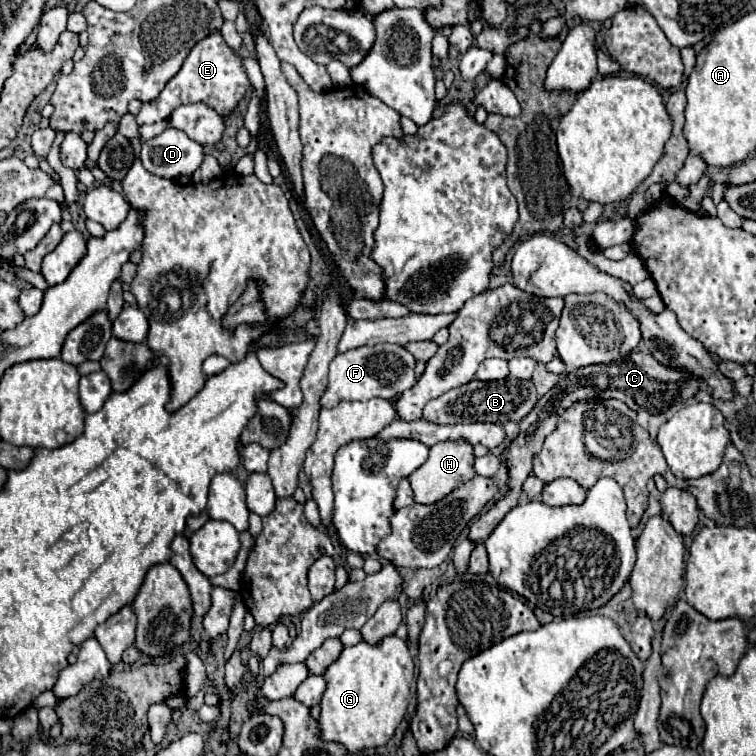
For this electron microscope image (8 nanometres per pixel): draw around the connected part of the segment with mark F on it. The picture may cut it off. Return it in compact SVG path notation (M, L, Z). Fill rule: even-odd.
M379 343L371 347L357 347L345 353L339 353L331 361L329 385L321 397L323 407L335 407L339 401L367 401L373 397L395 399L405 389L411 389L417 383L415 375L415 357L401 345Z

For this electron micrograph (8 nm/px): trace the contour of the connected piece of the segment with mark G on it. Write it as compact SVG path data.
M395 635L385 637L375 647L365 641L345 647L339 659L329 665L323 675L327 691L323 693L321 715L317 721L319 739L341 743L349 753L385 745L405 717L413 669L415 665L407 643Z

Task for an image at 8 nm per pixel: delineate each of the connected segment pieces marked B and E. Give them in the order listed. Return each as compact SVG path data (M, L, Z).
M503 379L503 381L477 381L465 383L463 387L451 389L437 399L431 399L423 409L423 419L437 423L437 425L455 425L455 423L499 423L505 425L507 421L521 421L535 405L537 391L531 381L523 379Z
M211 33L191 49L181 71L165 85L161 95L149 103L143 103L137 115L137 123L145 125L145 123L163 121L171 115L175 107L189 105L189 103L205 103L211 109L215 109L219 115L229 115L237 107L237 103L245 97L249 87L251 83L241 67L239 55L227 47L221 33Z

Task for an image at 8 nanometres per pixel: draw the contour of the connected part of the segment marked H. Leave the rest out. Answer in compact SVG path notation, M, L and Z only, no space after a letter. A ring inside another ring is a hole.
M465 439L435 443L435 447L429 449L429 459L413 475L409 475L413 493L415 493L415 503L425 503L425 505L435 503L435 501L443 499L445 495L449 495L461 483L469 481L475 475L473 461L475 461L473 445L467 443Z

